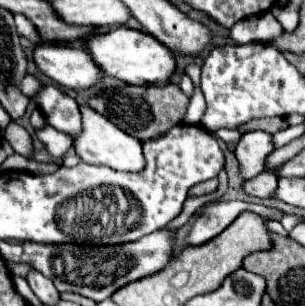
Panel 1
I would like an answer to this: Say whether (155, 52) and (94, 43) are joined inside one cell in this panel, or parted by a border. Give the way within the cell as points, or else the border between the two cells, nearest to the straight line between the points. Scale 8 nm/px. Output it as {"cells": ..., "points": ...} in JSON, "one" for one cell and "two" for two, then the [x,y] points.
{"cells":"one","points":[[146,52]]}

